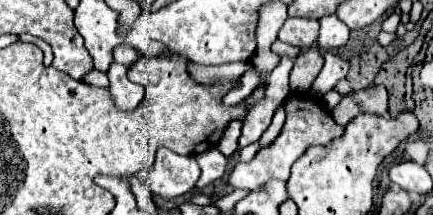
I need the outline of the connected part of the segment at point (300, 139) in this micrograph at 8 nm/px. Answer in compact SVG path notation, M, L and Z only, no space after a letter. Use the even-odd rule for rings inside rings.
M289 95L283 103L283 109L287 113L287 121L279 133L279 137L267 147L261 149L251 163L241 165L239 169L233 169L229 175L229 185L233 185L235 189L257 189L263 187L267 181L271 179L279 179L279 181L287 181L289 179L289 169L291 165L313 145L327 145L331 141L335 141L337 137L343 135L343 127L339 127L331 113L327 113L323 101L311 99L311 97L297 97L297 95Z

